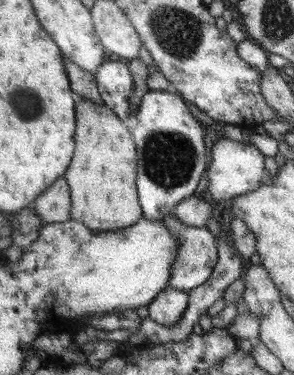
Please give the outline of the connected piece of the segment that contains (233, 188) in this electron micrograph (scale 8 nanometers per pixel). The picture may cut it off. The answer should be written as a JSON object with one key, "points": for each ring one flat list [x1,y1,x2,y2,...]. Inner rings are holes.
{"points":[[220,136,212,146,210,167,206,167,208,174,206,187,211,193,212,200,220,202,221,200,238,198,238,195,258,189,267,173,264,168,264,157,265,155,252,143,239,142]]}

